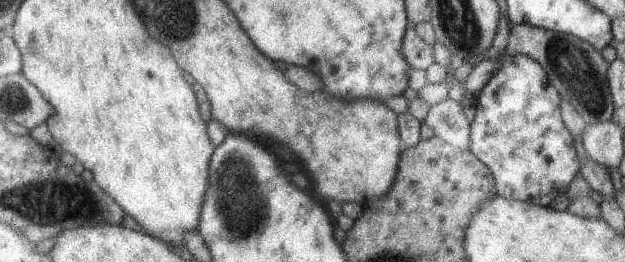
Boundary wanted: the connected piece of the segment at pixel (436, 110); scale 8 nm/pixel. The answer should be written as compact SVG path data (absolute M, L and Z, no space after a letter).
M447 97L445 100L431 105L424 122L434 132L435 137L457 148L470 150L471 124L463 113L461 102Z

